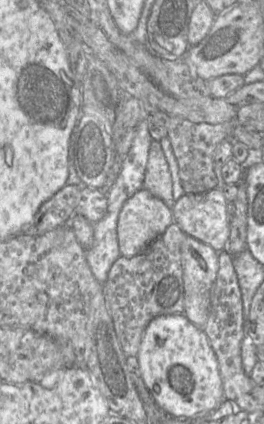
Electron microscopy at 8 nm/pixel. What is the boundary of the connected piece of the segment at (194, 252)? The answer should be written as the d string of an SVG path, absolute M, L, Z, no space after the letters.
M187 235L181 244L184 314L203 329L208 319L210 293L219 268L218 252Z

